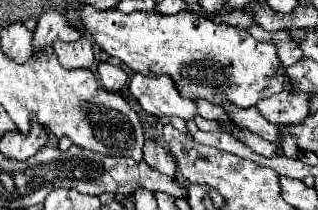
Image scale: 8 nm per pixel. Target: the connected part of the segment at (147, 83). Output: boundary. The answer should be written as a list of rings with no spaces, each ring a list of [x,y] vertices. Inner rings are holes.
[[[134,73],[128,85],[140,107],[152,115],[178,115],[182,119],[192,119],[198,111],[192,101],[180,97],[172,77],[152,77],[152,73]]]

